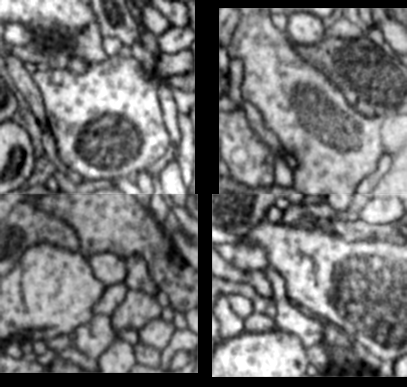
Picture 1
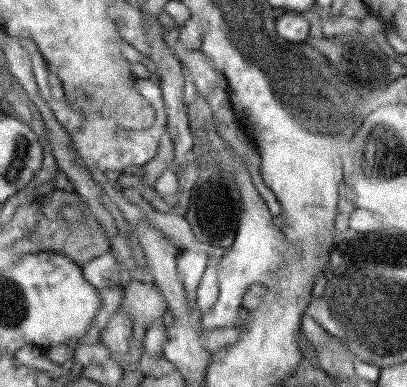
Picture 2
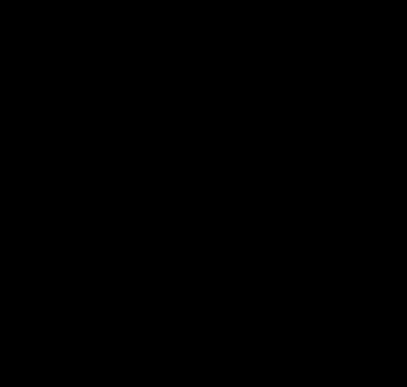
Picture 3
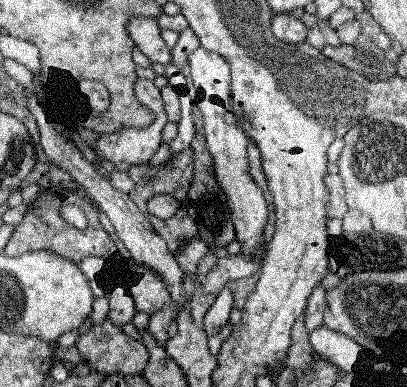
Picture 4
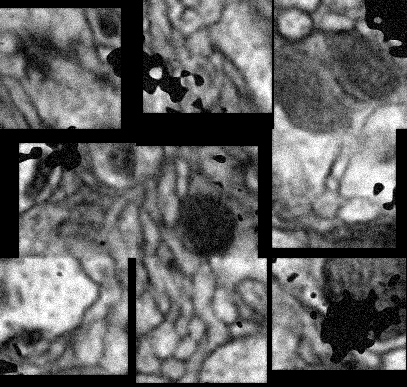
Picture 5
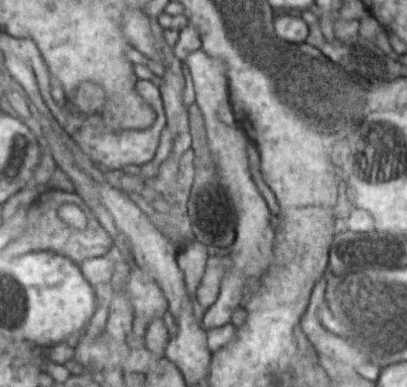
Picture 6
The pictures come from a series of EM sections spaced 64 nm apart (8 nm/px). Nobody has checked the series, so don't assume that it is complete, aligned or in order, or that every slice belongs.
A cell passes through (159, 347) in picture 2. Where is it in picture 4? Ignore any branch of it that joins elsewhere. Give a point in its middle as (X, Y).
(159, 325)

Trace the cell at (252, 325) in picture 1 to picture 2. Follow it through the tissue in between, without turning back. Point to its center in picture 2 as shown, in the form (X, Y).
(213, 340)

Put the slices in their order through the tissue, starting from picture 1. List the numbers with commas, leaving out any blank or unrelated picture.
1, 5, 2, 6, 4

